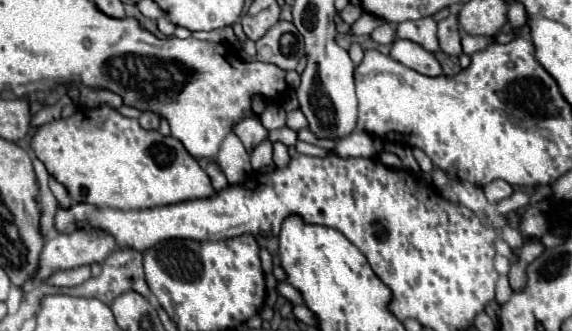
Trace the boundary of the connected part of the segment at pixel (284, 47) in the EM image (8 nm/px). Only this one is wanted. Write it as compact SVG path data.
M279 21L257 41L257 61L273 63L283 71L293 71L301 57L303 43L293 23Z

